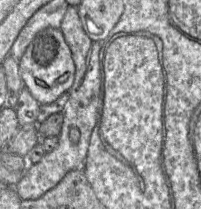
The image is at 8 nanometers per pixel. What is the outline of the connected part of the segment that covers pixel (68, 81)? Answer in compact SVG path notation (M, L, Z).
M47 27L38 32L20 58L19 70L24 86L40 105L50 104L67 92L74 82L75 64L61 30Z

